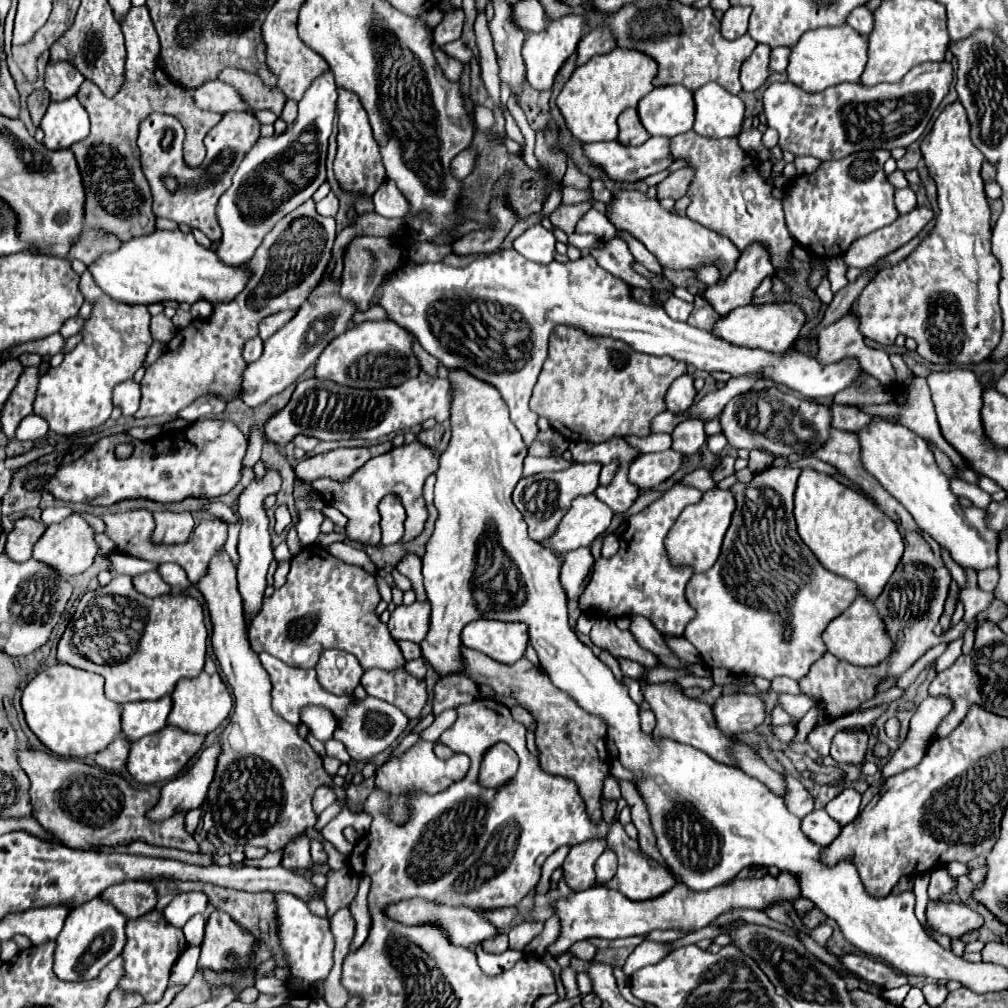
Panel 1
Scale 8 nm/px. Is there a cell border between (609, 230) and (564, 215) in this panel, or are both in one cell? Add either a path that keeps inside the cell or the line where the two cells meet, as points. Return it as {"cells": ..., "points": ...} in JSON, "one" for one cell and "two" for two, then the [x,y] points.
{"cells":"two","points":[[574,233],[577,222],[583,217],[583,214],[587,213],[587,210],[590,210],[592,208]]}

